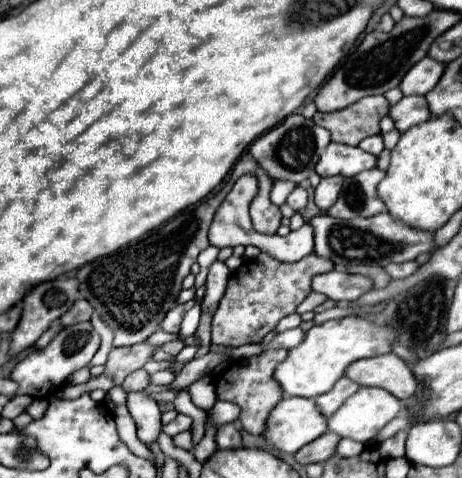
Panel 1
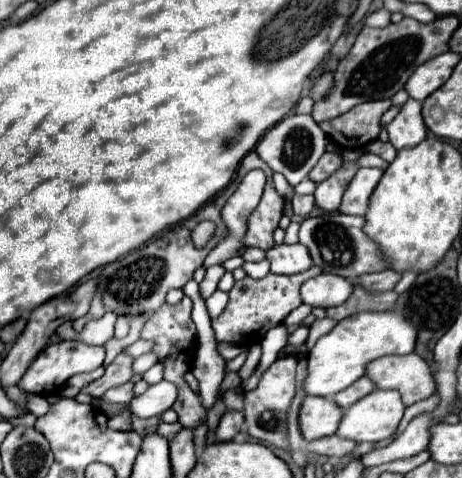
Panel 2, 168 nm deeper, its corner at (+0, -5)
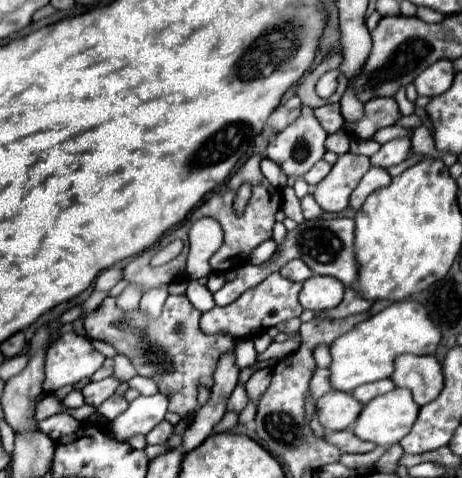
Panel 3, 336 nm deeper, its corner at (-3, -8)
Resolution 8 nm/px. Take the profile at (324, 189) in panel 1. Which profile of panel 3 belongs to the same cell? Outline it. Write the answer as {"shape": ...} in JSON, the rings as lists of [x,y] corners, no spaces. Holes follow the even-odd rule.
{"shape":[[[352,152],[340,154],[330,174],[314,186],[314,200],[326,212],[342,212],[348,206],[348,198],[366,174],[366,170],[370,170],[370,158]]]}

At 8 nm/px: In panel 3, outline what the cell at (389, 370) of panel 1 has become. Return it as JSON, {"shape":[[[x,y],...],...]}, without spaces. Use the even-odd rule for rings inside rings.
{"shape":[[[398,356],[390,380],[394,380],[394,384],[400,388],[408,388],[418,406],[432,402],[444,386],[442,368],[436,356]]]}

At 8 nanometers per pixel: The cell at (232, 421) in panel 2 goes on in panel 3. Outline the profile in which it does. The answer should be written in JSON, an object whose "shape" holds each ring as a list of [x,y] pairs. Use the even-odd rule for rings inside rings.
{"shape":[[[236,386],[234,392],[232,392],[232,396],[230,396],[230,400],[228,400],[228,410],[240,414],[244,410],[246,402],[248,402],[248,396],[246,396],[244,386]]]}

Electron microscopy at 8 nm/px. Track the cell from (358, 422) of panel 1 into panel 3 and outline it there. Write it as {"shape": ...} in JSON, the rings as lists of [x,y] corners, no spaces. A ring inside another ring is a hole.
{"shape":[[[394,388],[392,392],[370,400],[370,404],[364,404],[360,416],[356,418],[356,422],[354,422],[354,426],[350,430],[360,440],[368,440],[368,442],[374,442],[378,446],[390,446],[390,444],[400,442],[406,436],[406,432],[410,432],[412,424],[416,422],[418,410],[420,410],[420,406],[412,400],[410,390]]]}

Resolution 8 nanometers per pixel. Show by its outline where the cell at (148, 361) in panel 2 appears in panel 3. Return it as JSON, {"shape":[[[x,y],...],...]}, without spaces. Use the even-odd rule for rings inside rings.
{"shape":[[[116,356],[114,358],[114,376],[128,382],[130,378],[134,378],[138,372],[136,368],[132,366],[132,362],[126,358],[126,356]]]}

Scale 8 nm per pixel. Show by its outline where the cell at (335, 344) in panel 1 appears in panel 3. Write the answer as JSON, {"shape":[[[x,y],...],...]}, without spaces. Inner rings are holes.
{"shape":[[[394,302],[386,310],[374,314],[372,318],[356,324],[346,336],[340,336],[330,346],[332,364],[330,384],[338,392],[350,392],[360,384],[376,382],[382,378],[390,378],[394,370],[394,358],[400,354],[434,354],[440,342],[440,330],[428,318],[424,306],[418,302]]]}

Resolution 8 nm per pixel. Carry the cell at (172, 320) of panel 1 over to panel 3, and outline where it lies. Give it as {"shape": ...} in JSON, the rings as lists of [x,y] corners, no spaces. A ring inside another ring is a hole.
{"shape":[[[108,296],[92,314],[86,316],[84,330],[88,338],[108,342],[120,354],[128,356],[138,374],[152,378],[158,384],[160,392],[170,398],[168,410],[180,414],[182,418],[188,418],[198,408],[198,384],[210,388],[210,384],[214,384],[212,376],[218,360],[222,358],[222,354],[234,352],[234,340],[230,340],[230,336],[202,334],[198,320],[200,312],[188,302],[186,296],[168,296],[158,320],[148,320],[140,310],[122,312],[116,306],[114,298]]]}

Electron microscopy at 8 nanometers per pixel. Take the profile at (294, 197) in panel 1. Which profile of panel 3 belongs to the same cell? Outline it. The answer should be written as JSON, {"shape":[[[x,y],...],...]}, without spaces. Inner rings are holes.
{"shape":[[[308,194],[308,196],[302,198],[302,212],[304,212],[304,218],[306,218],[306,220],[314,220],[314,218],[318,218],[324,210],[316,204],[316,200],[312,198],[312,194]]]}

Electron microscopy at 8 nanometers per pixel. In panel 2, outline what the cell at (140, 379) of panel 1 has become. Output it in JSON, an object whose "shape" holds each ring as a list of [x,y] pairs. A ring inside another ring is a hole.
{"shape":[[[133,381],[121,385],[121,387],[115,387],[115,389],[109,389],[103,397],[101,397],[105,403],[119,403],[119,405],[127,405],[131,399],[133,399]]]}

